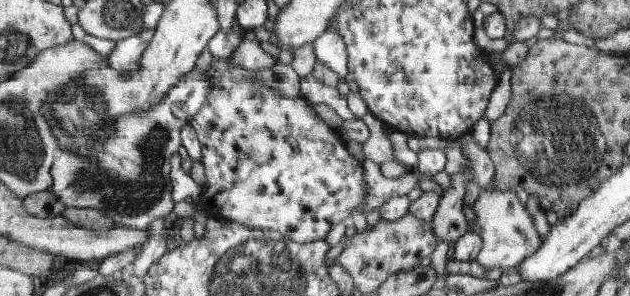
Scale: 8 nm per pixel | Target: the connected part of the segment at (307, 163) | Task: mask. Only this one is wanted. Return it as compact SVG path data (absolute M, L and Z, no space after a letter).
M231 57L212 58L211 68L208 70L208 76L213 81L214 87L211 88L209 100L200 109L195 118L190 120L191 126L197 131L199 140L203 147L202 165L205 169L206 184L203 187L203 193L198 198L198 203L202 205L203 210L208 216L216 219L229 219L235 223L241 223L254 229L262 231L277 231L301 244L323 240L335 224L341 224L347 220L357 206L361 206L367 197L366 170L364 162L357 160L349 150L347 150L346 141L339 134L335 133L333 127L328 126L319 117L319 114L313 110L313 106L303 97L293 98L286 97L282 92L266 86L263 81L258 80L258 74L255 71L249 71L245 68L236 68Z

